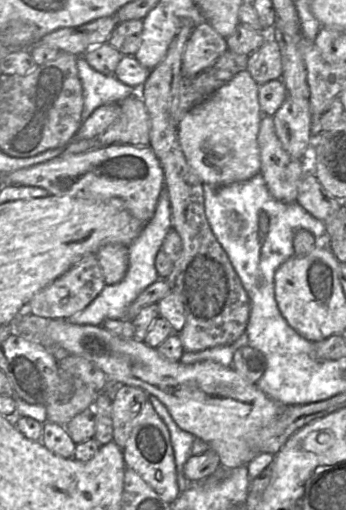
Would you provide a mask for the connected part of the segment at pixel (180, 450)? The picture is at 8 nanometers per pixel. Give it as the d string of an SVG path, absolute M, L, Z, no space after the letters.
M149 396L148 399L169 430L177 474L183 473L184 465L192 455L192 446L195 437L176 424L168 409L157 397Z

